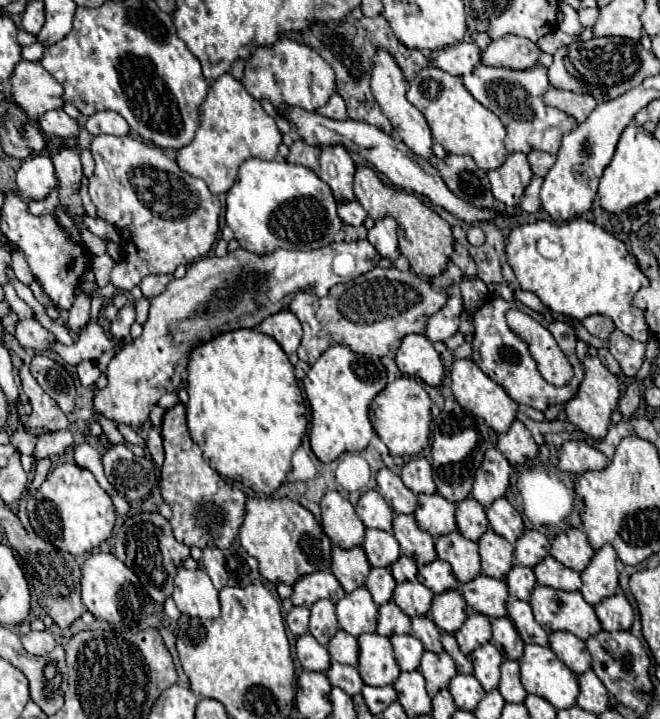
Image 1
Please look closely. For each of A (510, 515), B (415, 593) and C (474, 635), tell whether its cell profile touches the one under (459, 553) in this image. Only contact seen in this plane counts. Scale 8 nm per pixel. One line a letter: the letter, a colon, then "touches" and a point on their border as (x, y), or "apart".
A: apart
B: apart
C: apart

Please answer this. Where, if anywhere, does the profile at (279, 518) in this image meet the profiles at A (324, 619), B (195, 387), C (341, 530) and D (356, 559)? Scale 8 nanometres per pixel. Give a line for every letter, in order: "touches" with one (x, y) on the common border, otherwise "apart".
A: apart
B: touches (263, 494)
C: touches (325, 533)
D: touches (330, 557)

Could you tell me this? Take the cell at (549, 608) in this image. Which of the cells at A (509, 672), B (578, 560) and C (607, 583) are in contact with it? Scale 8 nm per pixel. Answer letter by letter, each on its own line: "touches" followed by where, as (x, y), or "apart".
A: apart
B: apart
C: touches (584, 598)

